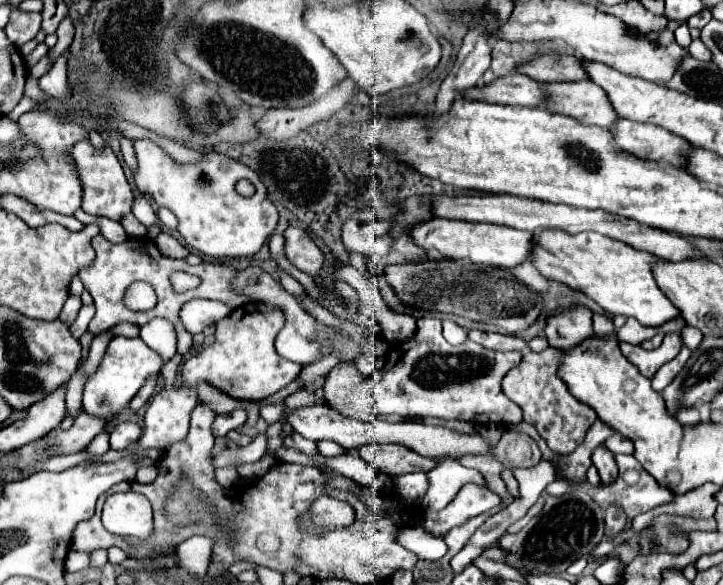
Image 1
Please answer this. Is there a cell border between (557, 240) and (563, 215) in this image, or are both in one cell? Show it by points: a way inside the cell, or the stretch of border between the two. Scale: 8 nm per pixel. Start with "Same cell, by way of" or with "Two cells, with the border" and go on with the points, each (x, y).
Two cells, with the border (535, 233), (542, 230), (556, 229), (576, 235), (580, 232), (588, 231), (601, 234), (601, 237), (619, 240), (637, 250)

